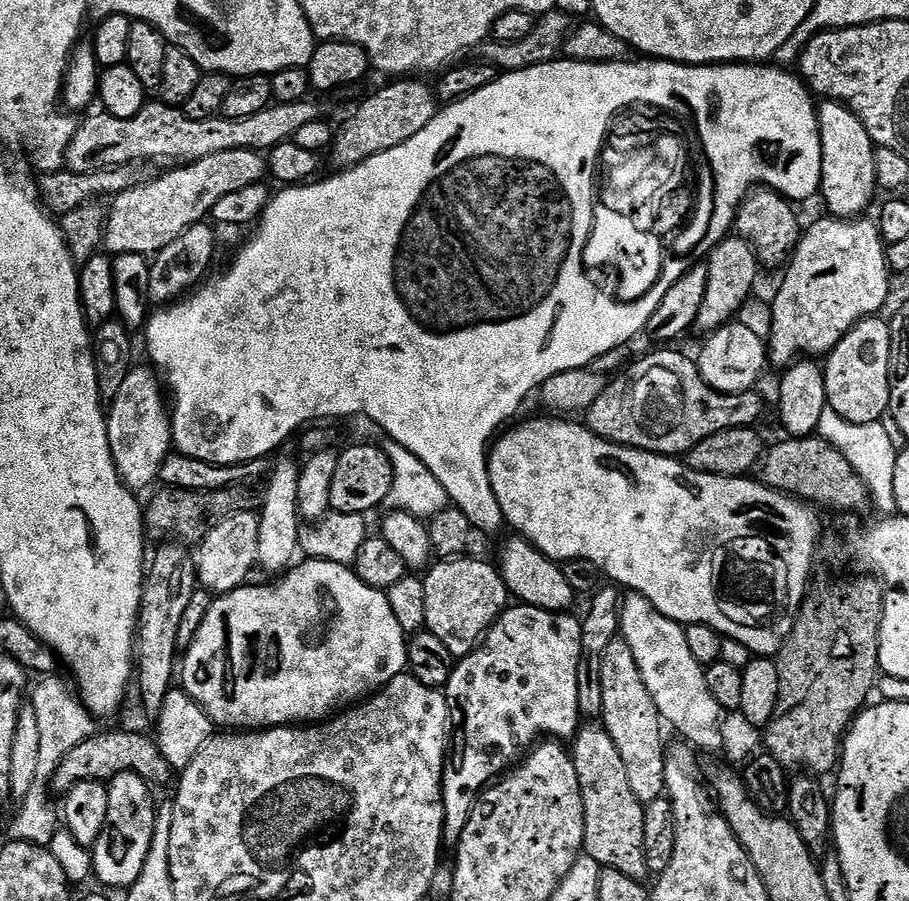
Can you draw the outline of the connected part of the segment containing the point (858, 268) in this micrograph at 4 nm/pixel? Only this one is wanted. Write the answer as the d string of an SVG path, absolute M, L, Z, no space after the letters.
M823 218L803 229L796 250L787 265L788 273L772 300L772 329L766 332L768 359L780 370L787 369L801 358L824 358L842 342L842 338L859 320L877 315L888 300L890 278L886 245L880 238L880 230L868 218L838 220Z

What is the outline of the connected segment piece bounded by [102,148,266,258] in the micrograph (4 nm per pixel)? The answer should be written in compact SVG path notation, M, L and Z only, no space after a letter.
M254 148L222 150L222 154L210 154L173 168L176 168L173 172L157 180L149 179L139 188L111 197L104 222L102 248L105 253L113 257L126 254L151 257L188 228L201 223L224 195L246 190L246 186L259 184L266 176L265 157Z

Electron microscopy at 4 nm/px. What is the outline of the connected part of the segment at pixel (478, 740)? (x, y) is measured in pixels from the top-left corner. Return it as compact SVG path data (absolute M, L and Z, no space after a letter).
M517 603L504 609L474 652L455 661L446 687L450 755L442 786L444 827L449 833L462 831L481 792L515 768L526 750L545 738L575 740L582 723L578 704L581 655L582 623L577 617Z

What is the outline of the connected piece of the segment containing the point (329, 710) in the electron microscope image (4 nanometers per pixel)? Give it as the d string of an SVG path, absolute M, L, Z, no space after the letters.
M305 559L305 564L297 563L295 566L288 568L287 571L279 577L280 580L277 584L256 584L251 586L245 586L243 588L235 588L232 592L225 592L217 595L212 601L212 605L209 608L209 613L206 614L206 618L203 619L201 626L198 628L197 636L193 640L193 644L190 645L187 651L182 656L182 666L184 662L184 683L182 688L185 692L193 697L205 709L209 718L216 726L225 724L225 729L228 730L267 730L269 728L282 728L285 726L311 726L317 722L327 721L329 718L337 715L341 710L347 710L363 701L365 698L377 693L380 689L385 688L395 676L405 675L406 669L409 667L408 662L408 644L409 637L402 630L402 626L398 626L398 618L394 618L394 610L390 610L390 602L387 595L379 588L371 588L366 586L366 582L362 582L362 578L356 576L355 571L350 570L349 565L339 564L338 562Z

